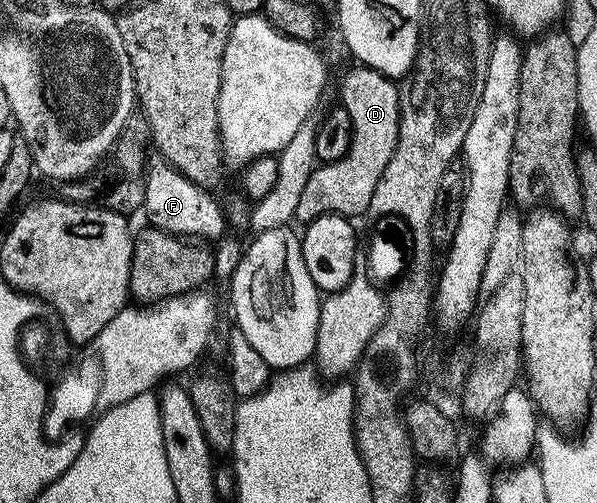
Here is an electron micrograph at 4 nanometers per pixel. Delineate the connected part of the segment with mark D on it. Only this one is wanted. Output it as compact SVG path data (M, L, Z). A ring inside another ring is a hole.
M355 67L340 81L339 104L350 115L350 127L352 128L352 142L342 155L334 163L325 165L317 164L312 170L310 179L306 179L306 187L298 198L298 211L295 220L307 223L318 219L327 213L336 213L339 217L356 219L359 213L368 213L370 199L374 199L374 187L378 187L378 179L382 179L382 171L386 171L386 163L394 155L394 147L398 143L398 123L400 122L400 92L395 80L391 77L384 77L378 71L367 67Z

